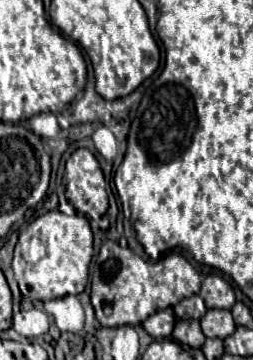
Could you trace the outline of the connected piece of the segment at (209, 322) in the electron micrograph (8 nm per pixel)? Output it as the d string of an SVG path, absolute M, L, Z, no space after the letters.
M207 310L207 314L201 318L201 328L207 338L227 338L235 332L235 322L229 310Z

